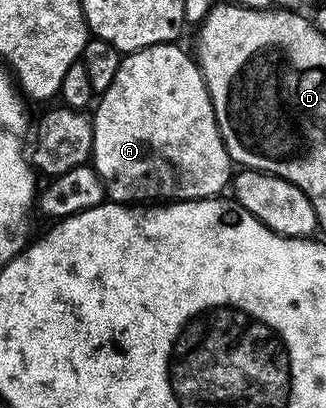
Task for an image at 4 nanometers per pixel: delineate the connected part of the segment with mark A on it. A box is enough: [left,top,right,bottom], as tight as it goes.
[92,43,232,203]

